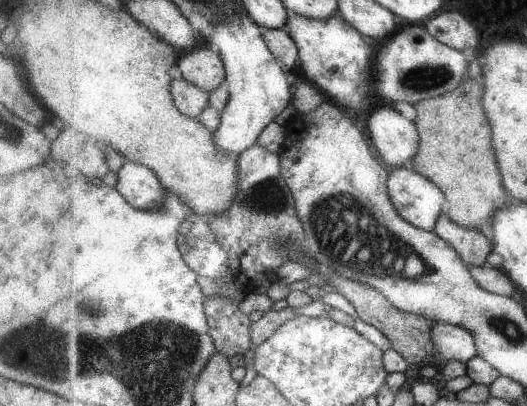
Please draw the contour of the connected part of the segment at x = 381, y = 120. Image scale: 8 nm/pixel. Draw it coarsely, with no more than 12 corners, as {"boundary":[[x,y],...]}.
{"boundary":[[380,104],[367,125],[391,169],[411,166],[421,145],[413,120]]}

